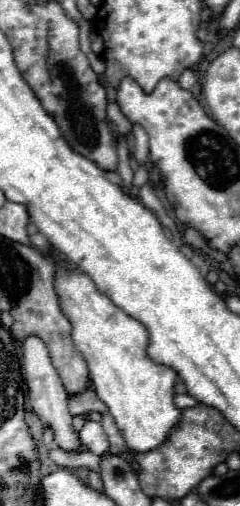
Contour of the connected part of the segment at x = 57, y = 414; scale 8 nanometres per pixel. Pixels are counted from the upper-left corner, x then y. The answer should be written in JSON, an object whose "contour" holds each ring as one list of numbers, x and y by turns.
{"contour":[[31,334,23,340,21,350,23,350,23,368,25,368,25,382,27,382,27,388,29,388,31,408,37,412,37,416,41,418,41,422,45,426,51,426,55,430,55,442,57,442,59,448,63,448,63,450,79,448,81,446,79,436,71,428,73,416,67,408,67,390,65,390,55,366,51,364,51,356,49,356,49,350,47,350,45,342,39,336]]}

